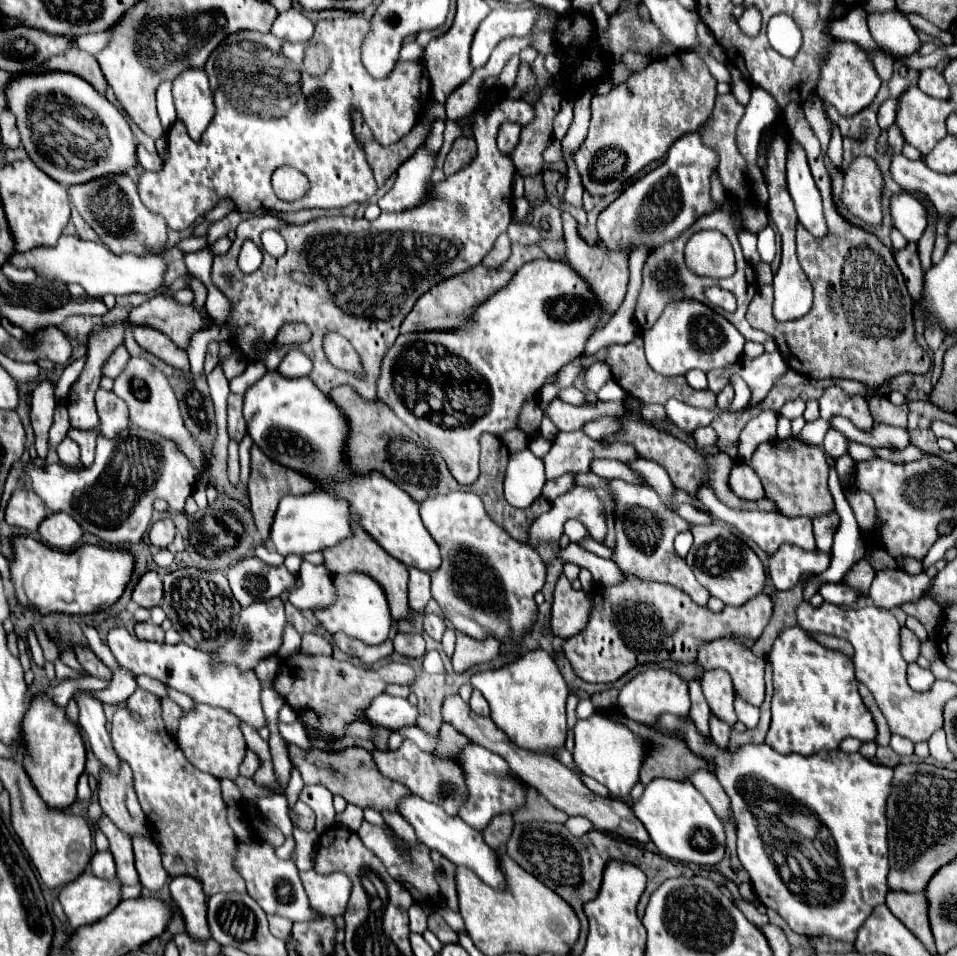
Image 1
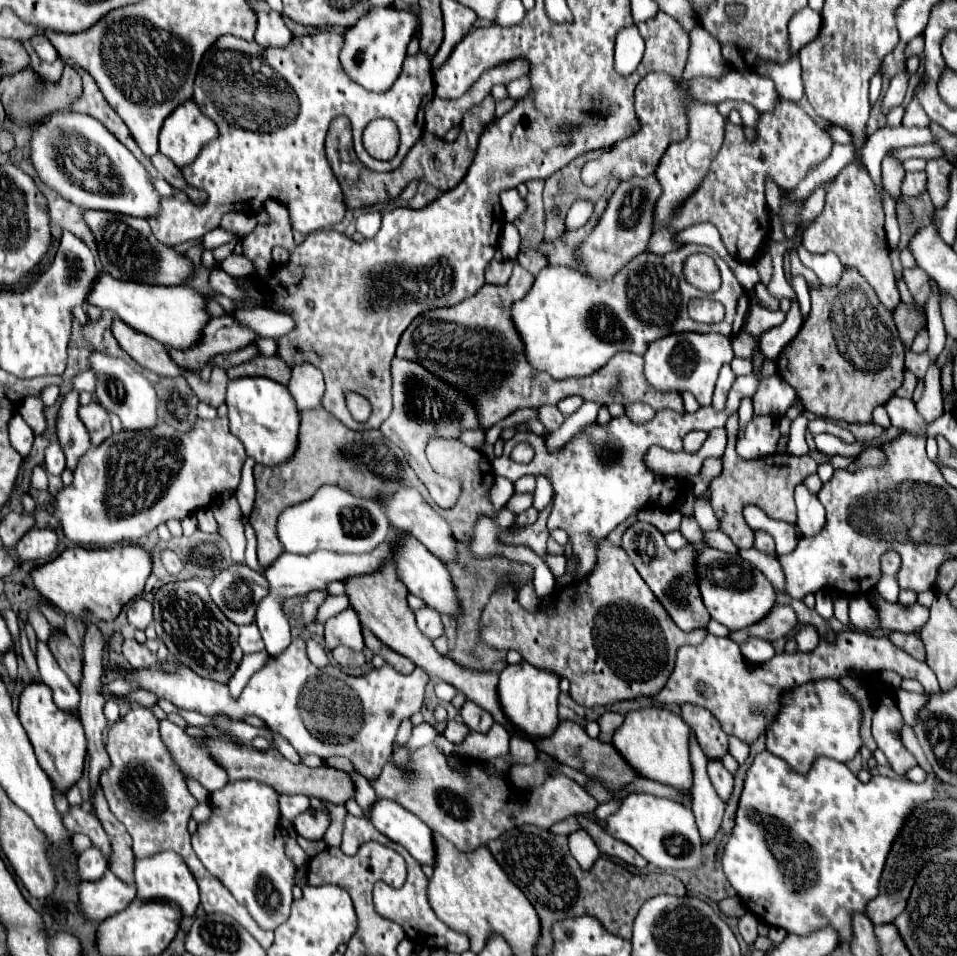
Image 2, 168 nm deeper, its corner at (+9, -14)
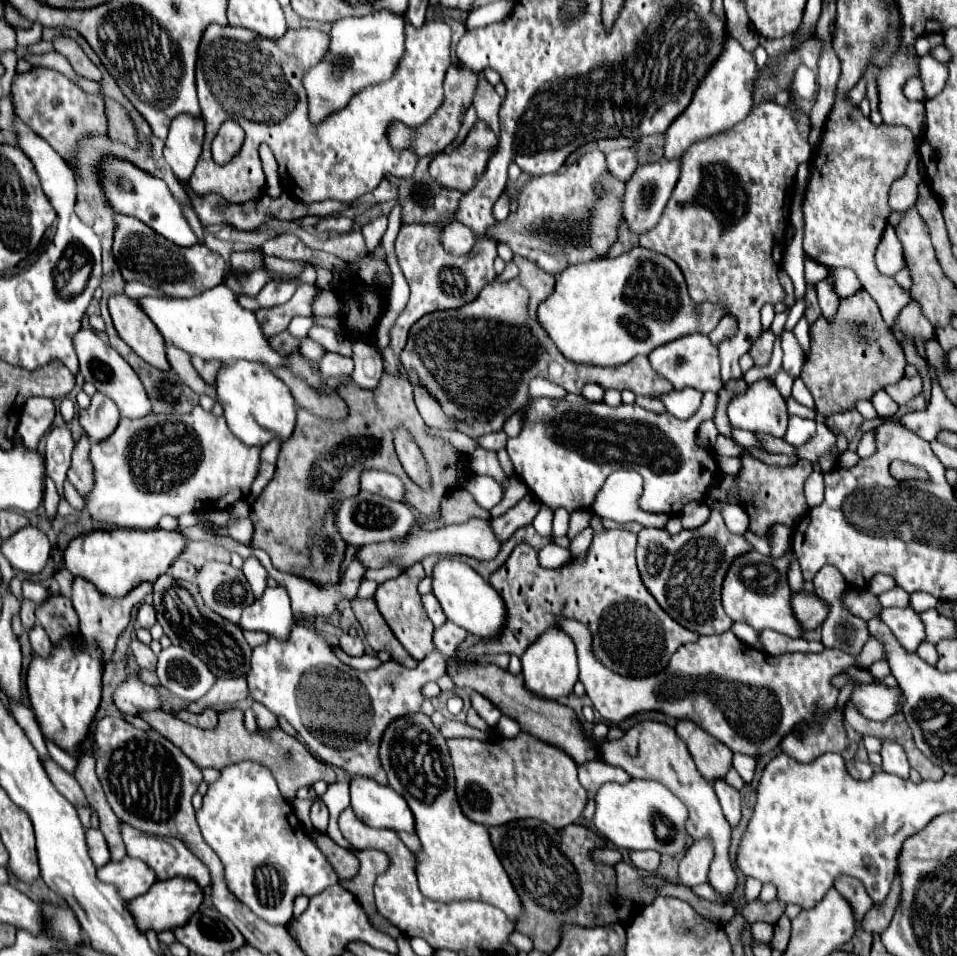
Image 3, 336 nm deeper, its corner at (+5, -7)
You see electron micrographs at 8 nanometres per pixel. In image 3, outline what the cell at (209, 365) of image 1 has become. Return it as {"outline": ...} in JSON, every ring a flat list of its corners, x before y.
{"outline":[[284,331,284,333,280,333,280,335,276,335,276,337,270,337,270,345,272,345,272,349,280,349,282,353,292,353,292,351,298,351,300,349,300,343,302,343,302,339,298,339,298,337,292,337,288,331]]}

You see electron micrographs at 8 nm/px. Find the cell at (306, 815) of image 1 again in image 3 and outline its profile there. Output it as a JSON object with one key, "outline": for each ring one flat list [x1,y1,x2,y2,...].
{"outline":[[314,801,314,803,312,803,310,819,312,819,314,829,318,829,318,831,322,831,322,833,326,831,326,827,328,827,328,809,326,809,326,805,324,805,322,801]]}

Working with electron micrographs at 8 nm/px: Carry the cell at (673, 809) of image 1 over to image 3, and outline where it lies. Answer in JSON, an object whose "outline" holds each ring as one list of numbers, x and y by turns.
{"outline":[[630,779,628,783,604,783,594,795,594,827,600,835,612,841,620,849,654,849,658,853,676,855,684,851,688,833,684,831,684,819,688,819,686,807,666,787,648,779]]}

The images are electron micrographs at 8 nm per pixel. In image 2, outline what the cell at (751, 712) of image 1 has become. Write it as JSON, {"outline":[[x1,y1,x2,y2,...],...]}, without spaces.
{"outline":[[728,736,728,738,730,738,730,754,738,760,738,764,744,764,746,758,748,758,750,746,746,742,742,742,740,738,736,738,736,736]]}

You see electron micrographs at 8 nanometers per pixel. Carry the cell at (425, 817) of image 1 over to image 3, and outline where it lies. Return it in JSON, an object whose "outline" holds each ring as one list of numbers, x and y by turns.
{"outline":[[352,777,350,807,368,827,386,827,394,831,414,831,414,817,408,803,392,787,380,785,368,777]]}

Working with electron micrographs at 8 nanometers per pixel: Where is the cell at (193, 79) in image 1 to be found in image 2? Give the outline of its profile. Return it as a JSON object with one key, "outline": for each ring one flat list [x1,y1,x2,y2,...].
{"outline":[[190,98,164,120,160,130,160,152,182,168,192,164,204,148,204,142,212,138,216,138,216,124,206,118]]}

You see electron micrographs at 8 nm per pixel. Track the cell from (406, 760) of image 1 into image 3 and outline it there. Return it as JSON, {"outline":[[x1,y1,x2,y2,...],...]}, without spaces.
{"outline":[[520,731,514,739,494,739,494,741,480,741,480,739,448,739,454,773,456,773,456,793,460,807,468,819,474,819,482,825,502,825,512,819,530,819,536,817,556,829,564,829,578,821,582,815,588,793,580,785,576,777,576,763,568,753,562,749,536,739,534,735]]}

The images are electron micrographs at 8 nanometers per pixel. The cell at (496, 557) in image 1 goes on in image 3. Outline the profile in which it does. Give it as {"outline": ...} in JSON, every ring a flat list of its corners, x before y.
{"outline":[[376,469,362,471,362,475,360,475,360,489,368,491,368,493,382,495,386,499,404,501,402,481,396,479,394,475,388,475,386,471,376,471]]}

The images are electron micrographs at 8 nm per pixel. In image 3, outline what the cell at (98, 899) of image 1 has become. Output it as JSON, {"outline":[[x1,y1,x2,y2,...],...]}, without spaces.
{"outline":[[124,857,122,861,108,861,98,869,98,877,104,883,116,885,126,901,146,893,156,881,156,873,150,871,146,863,132,857]]}

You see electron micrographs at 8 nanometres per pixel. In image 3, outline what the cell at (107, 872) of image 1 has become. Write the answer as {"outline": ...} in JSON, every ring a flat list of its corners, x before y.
{"outline":[[88,829,86,831,86,845,88,845,88,853,90,853,96,867,102,867,110,861,108,845,104,843,104,837,100,835,98,829]]}

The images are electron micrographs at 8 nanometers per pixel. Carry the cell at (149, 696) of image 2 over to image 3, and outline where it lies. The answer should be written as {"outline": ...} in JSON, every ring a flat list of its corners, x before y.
{"outline":[[240,677,240,679,218,679,216,687,212,687,212,691,196,701,196,703,190,703,186,709,194,711,194,713,200,713,208,707,214,707,216,703,224,703,224,705,234,705,234,703,240,703,246,699,246,679]]}

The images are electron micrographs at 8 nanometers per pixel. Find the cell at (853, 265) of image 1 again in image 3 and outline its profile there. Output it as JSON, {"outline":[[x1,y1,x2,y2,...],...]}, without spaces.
{"outline":[[864,289,840,301,840,309,832,323,820,317,812,327,810,337,810,357,804,363,800,379,812,393,818,411,826,417,852,409,858,399,870,399,876,391,902,379,906,367,904,353,882,321,878,305]]}

